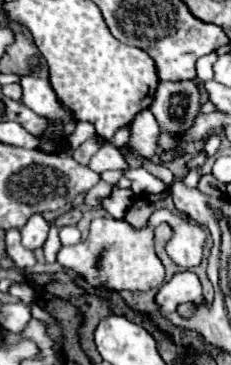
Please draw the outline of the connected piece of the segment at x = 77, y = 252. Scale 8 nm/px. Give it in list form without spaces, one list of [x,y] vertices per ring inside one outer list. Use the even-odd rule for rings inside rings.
[[[98,218],[90,228],[88,240],[74,246],[60,248],[58,264],[84,276],[92,286],[104,284],[108,290],[148,290],[160,286],[164,280],[164,266],[154,252],[152,230],[154,230],[154,222],[148,222],[146,230],[136,232],[124,220]],[[98,258],[102,258],[100,270],[94,268],[94,262]]]

